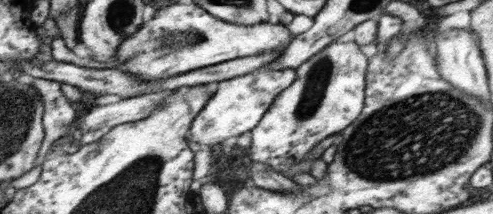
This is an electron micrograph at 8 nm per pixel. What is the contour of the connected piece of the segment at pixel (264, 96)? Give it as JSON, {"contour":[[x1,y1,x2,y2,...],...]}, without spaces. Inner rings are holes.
{"contour":[[294,68,262,69,219,83,216,94,210,97,192,121,188,140,202,145,214,147,217,143,227,147,238,136,246,131,254,130,263,119,263,115,271,109,272,102,290,88,298,78]]}

